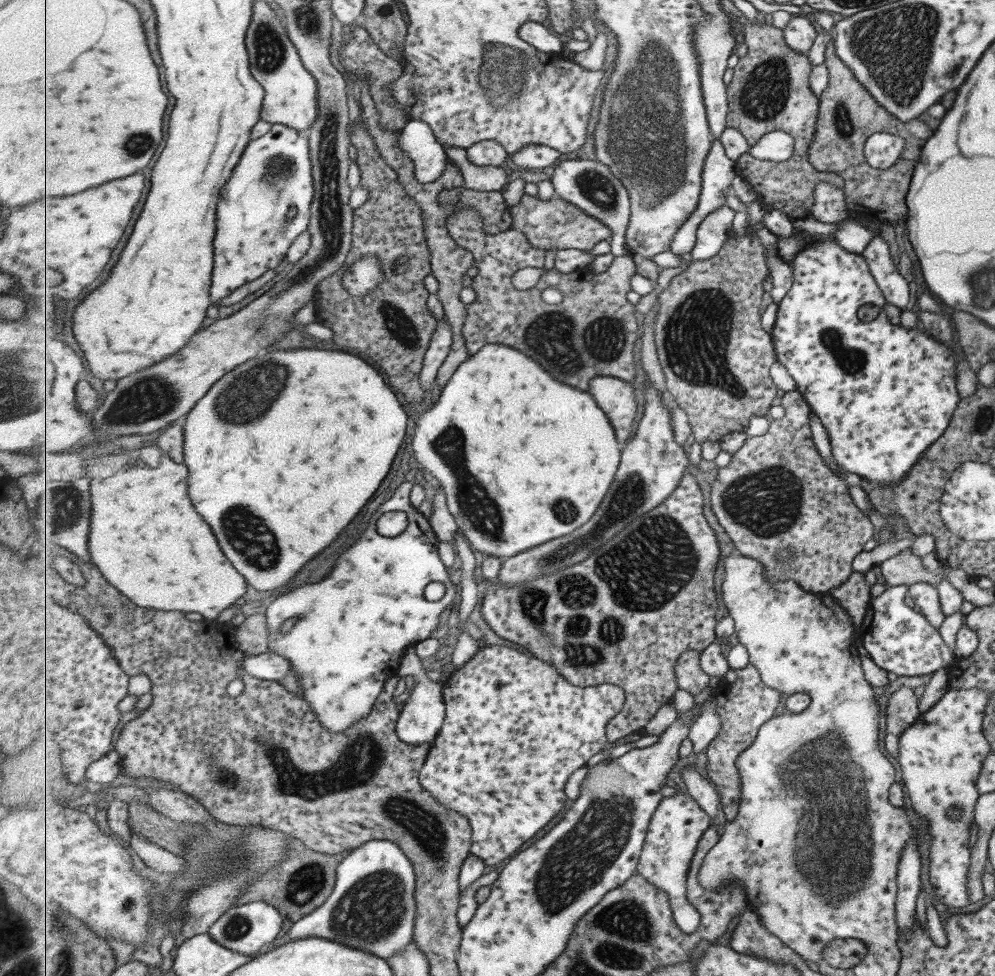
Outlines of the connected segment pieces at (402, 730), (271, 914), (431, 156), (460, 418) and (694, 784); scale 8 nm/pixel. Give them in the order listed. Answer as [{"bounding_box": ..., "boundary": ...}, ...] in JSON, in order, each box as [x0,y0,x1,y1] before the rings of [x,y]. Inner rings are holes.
[{"bounding_box":[395,644,446,746],"boundary":[[[411,644],[403,658],[401,658],[401,666],[395,673],[399,677],[412,676],[414,680],[414,689],[406,699],[402,714],[398,722],[399,739],[411,746],[423,745],[423,743],[433,743],[444,726],[446,718],[446,704],[444,697],[444,685],[441,681],[433,681],[427,675],[427,671],[421,666],[420,657],[416,654],[416,644]]]},{"bounding_box":[208,902,283,954],"boundary":[[[265,902],[246,903],[244,905],[229,909],[217,922],[208,930],[208,933],[215,939],[215,942],[222,944],[231,951],[241,954],[256,954],[266,946],[275,941],[281,934],[283,928],[283,916],[277,908],[265,904]]]},{"bounding_box":[400,119,447,172],"boundary":[[[411,119],[400,136],[400,147],[414,160],[416,172],[425,172],[425,168],[443,166],[445,172],[447,154],[443,144],[438,141],[428,122]]]},{"bounding_box":[412,344,622,559],"boundary":[[[488,344],[483,346],[477,354],[471,355],[461,366],[451,381],[441,390],[438,401],[424,414],[417,416],[417,428],[414,428],[412,447],[417,460],[440,481],[447,493],[449,512],[453,514],[460,532],[466,541],[487,556],[498,556],[506,559],[517,556],[529,548],[535,548],[539,544],[545,544],[547,540],[561,538],[565,534],[571,534],[573,530],[581,528],[585,522],[589,522],[595,512],[599,510],[605,494],[609,492],[609,486],[615,480],[619,462],[621,462],[622,447],[616,430],[606,415],[606,411],[598,405],[590,391],[577,390],[569,384],[563,384],[555,380],[539,362],[529,358],[527,354],[503,346],[503,344]]]},{"bounding_box":[681,765,721,818],"boundary":[[[692,765],[681,770],[681,778],[687,787],[686,791],[707,811],[712,818],[717,818],[719,806],[721,806],[720,794],[717,794],[716,786],[709,784]]]}]

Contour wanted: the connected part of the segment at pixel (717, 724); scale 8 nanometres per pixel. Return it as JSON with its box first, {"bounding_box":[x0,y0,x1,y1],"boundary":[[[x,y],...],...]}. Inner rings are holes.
{"bounding_box":[689,693,723,756],"boundary":[[[713,693],[710,698],[707,697],[708,702],[702,703],[703,712],[699,718],[695,721],[693,728],[691,728],[691,734],[689,739],[693,741],[695,745],[694,753],[699,756],[701,752],[711,745],[711,742],[719,736],[723,723],[721,723],[721,717],[717,715],[717,693]]]}

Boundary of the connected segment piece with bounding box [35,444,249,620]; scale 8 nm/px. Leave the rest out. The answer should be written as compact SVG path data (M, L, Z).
M158 444L95 459L83 458L78 449L51 456L41 454L35 456L35 460L41 460L39 466L43 471L51 468L57 479L93 476L93 518L89 550L93 562L105 574L105 578L135 604L157 610L198 612L206 620L212 620L223 610L240 603L247 594L249 586L246 578L227 560L211 526L201 518L189 498L188 466L175 462Z

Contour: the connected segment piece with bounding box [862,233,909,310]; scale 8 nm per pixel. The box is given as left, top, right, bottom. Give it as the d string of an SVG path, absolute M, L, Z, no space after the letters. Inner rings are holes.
M873 233L873 239L865 246L862 256L871 277L881 291L885 303L903 310L908 302L909 286L897 273L888 254L887 244L879 234Z

